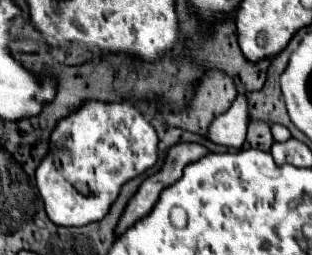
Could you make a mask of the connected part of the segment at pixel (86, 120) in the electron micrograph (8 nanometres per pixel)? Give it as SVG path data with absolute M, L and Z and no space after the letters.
M121 99L119 103L83 101L79 109L57 121L49 139L49 153L41 159L35 171L36 188L43 201L45 213L55 225L87 225L103 219L111 203L117 199L121 185L141 175L145 169L153 167L155 161L157 133L133 103L127 103L127 99Z

